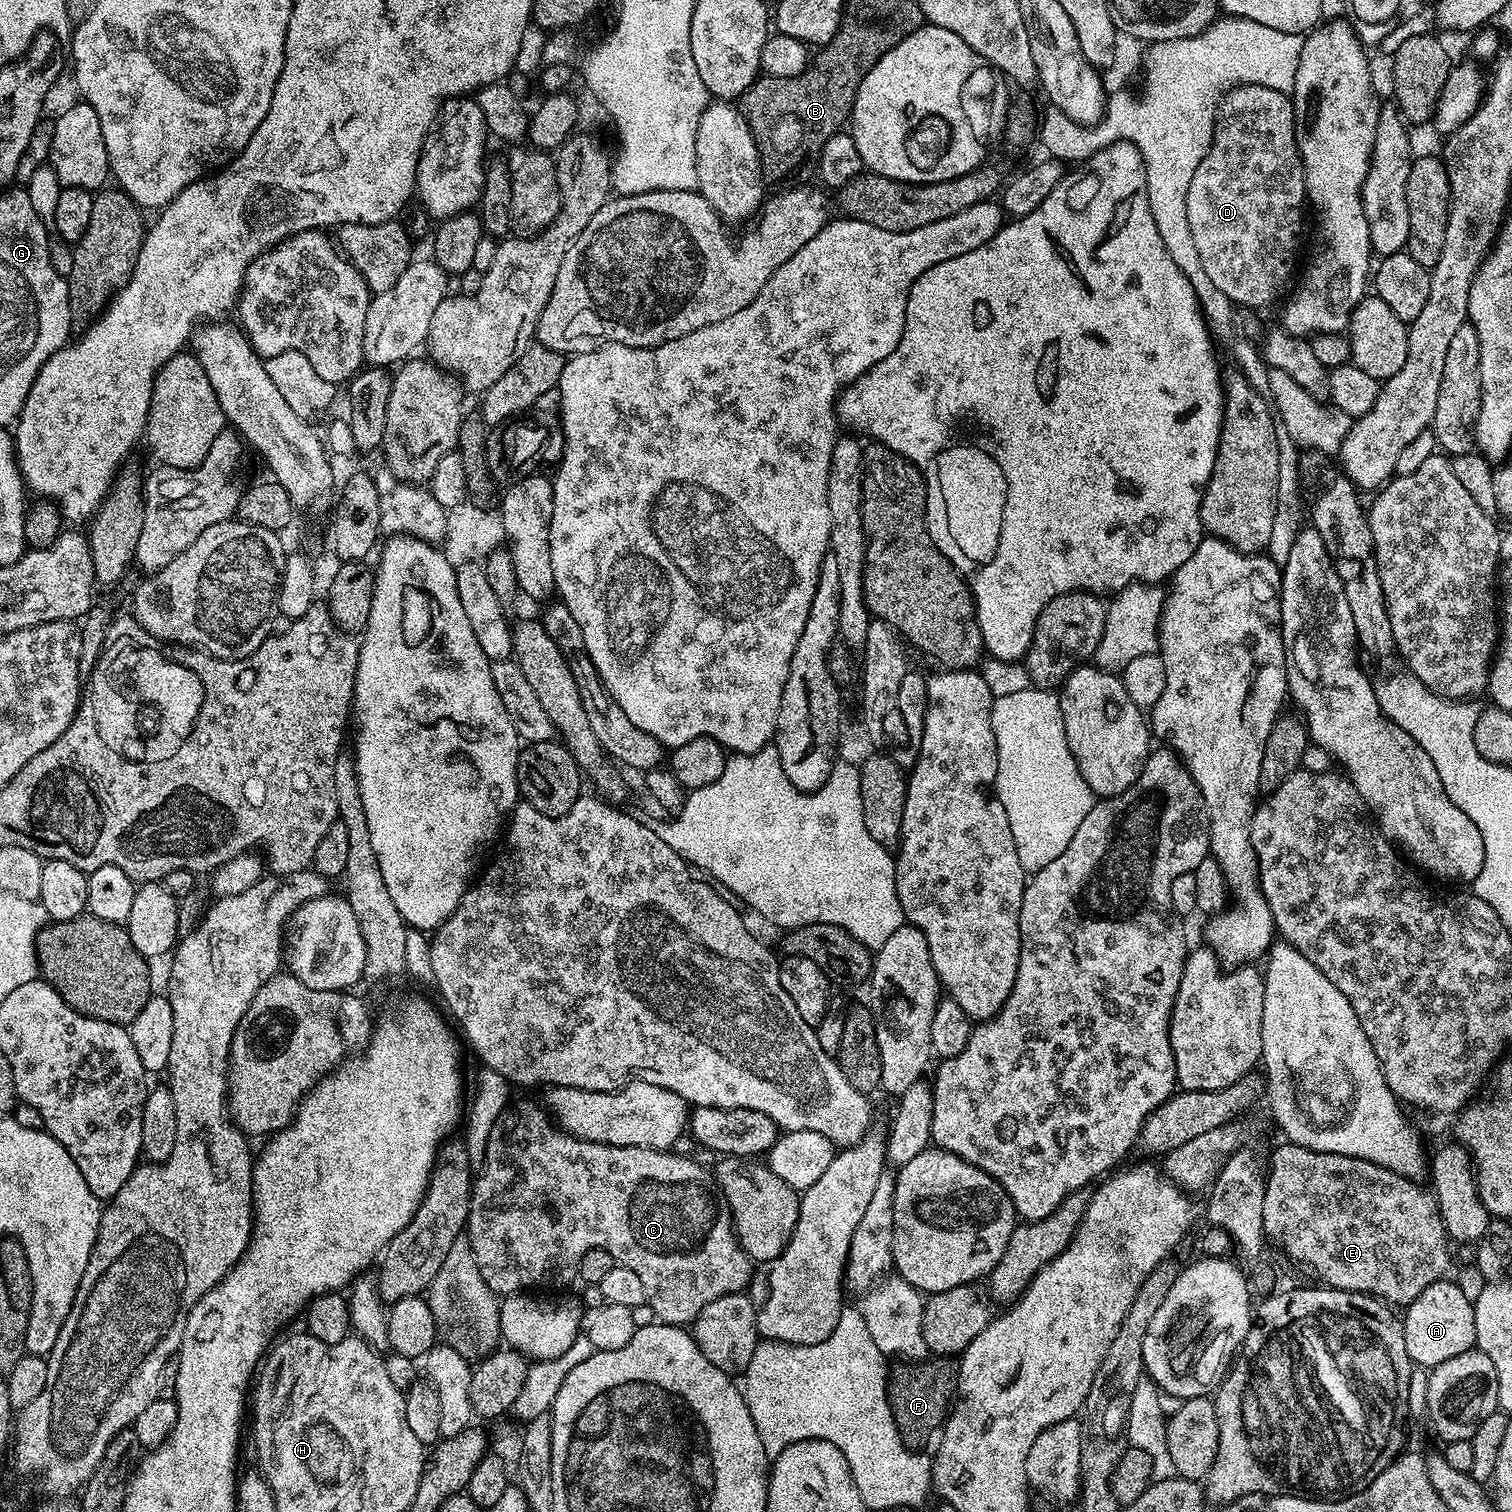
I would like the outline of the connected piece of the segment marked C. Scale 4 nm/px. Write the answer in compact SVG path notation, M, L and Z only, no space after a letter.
M532 1104L526 1105L525 1108L514 1108L499 1116L494 1130L490 1130L490 1138L484 1151L484 1163L474 1180L472 1205L468 1211L466 1225L466 1239L478 1262L478 1270L488 1289L496 1293L497 1297L520 1294L525 1290L540 1290L543 1284L564 1284L572 1279L575 1281L580 1259L588 1248L605 1248L613 1255L615 1263L634 1270L634 1274L642 1278L642 1286L646 1286L648 1303L652 1305L656 1320L665 1324L691 1325L703 1307L710 1305L710 1302L722 1298L723 1295L743 1293L749 1287L754 1276L753 1261L749 1260L736 1240L736 1227L732 1224L730 1206L720 1194L716 1177L710 1174L709 1169L707 1172L698 1161L691 1160L688 1156L679 1156L679 1151L676 1150L659 1152L642 1146L610 1146L580 1140L557 1127L543 1111L536 1112Z

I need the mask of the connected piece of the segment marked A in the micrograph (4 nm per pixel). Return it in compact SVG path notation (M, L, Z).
M1441 1278L1426 1286L1426 1290L1422 1290L1403 1309L1402 1323L1408 1359L1425 1370L1436 1368L1449 1358L1458 1358L1458 1354L1466 1354L1476 1348L1472 1302L1466 1300L1451 1279Z

